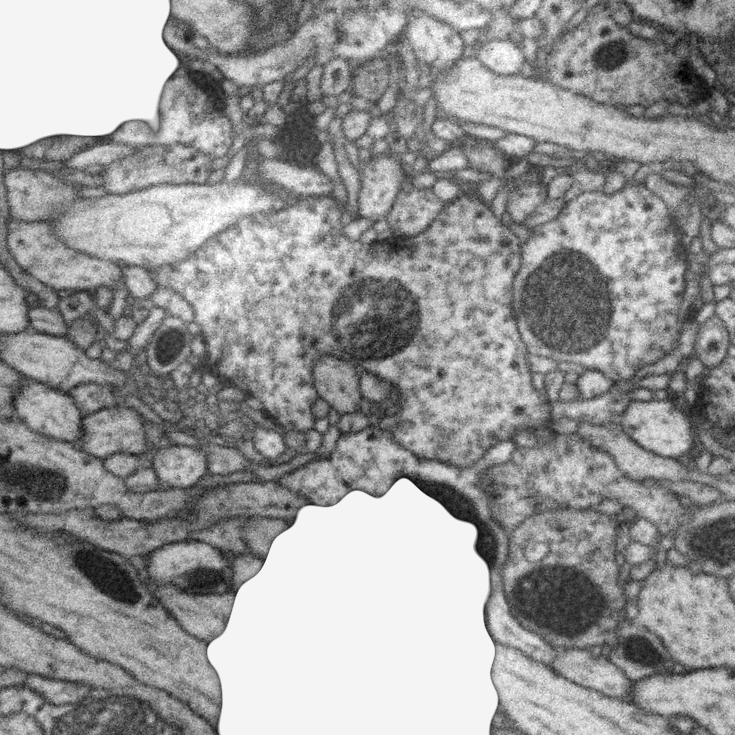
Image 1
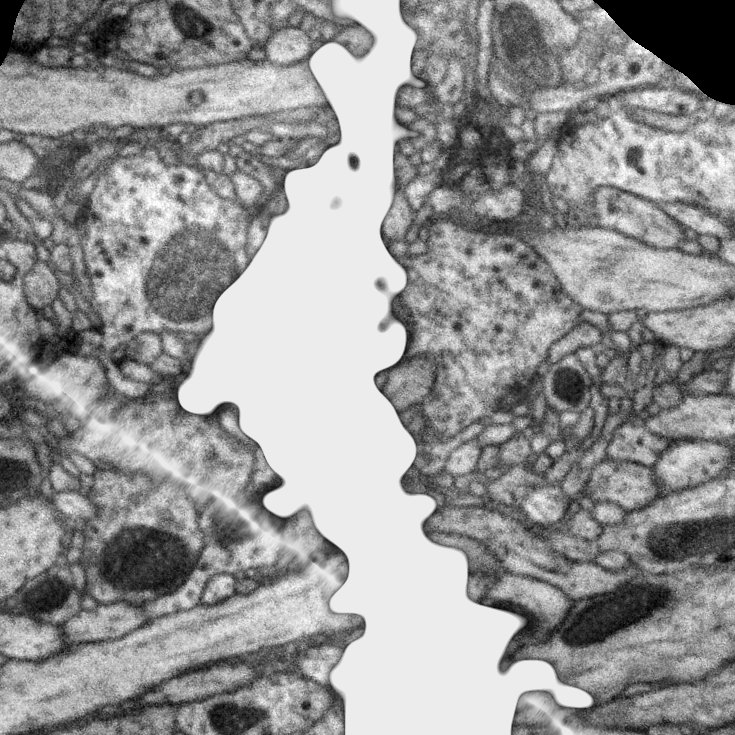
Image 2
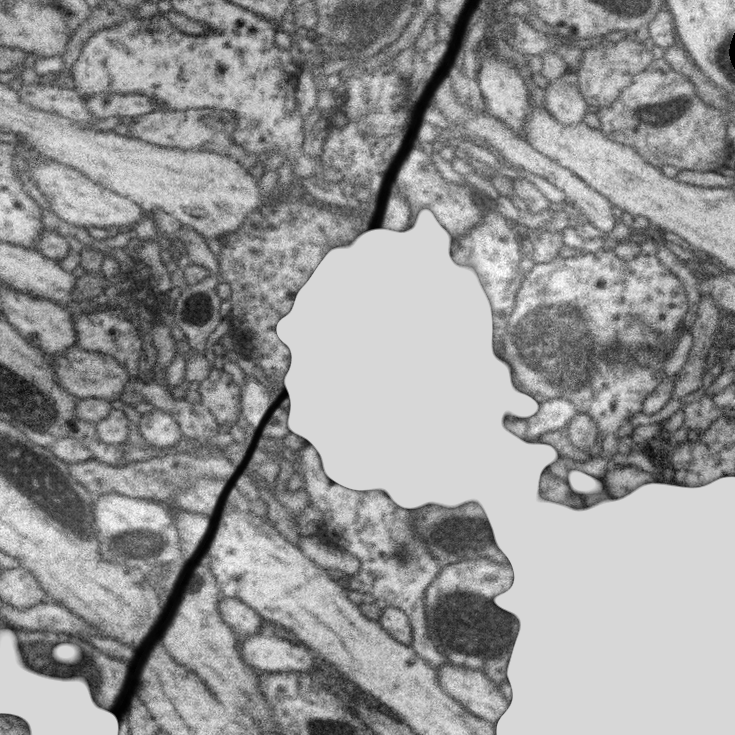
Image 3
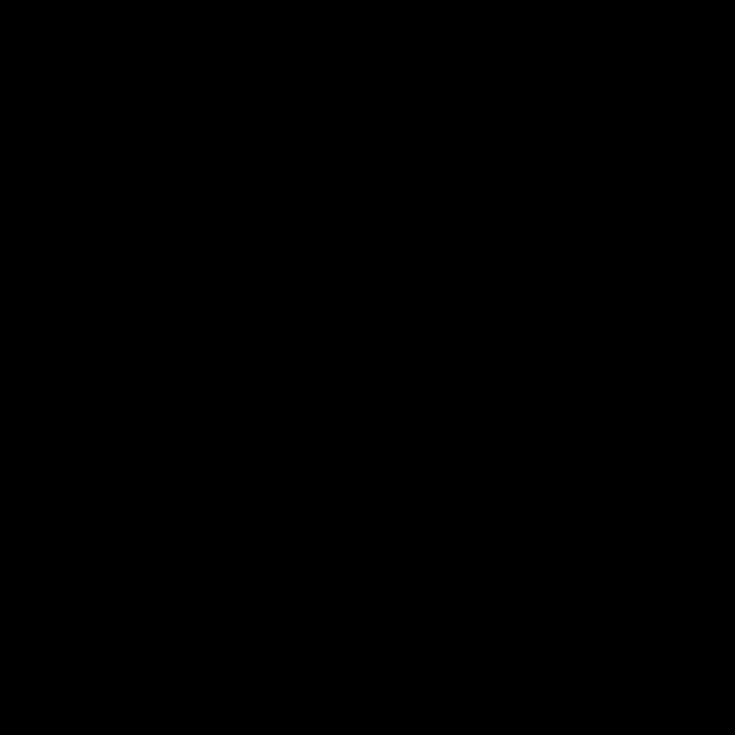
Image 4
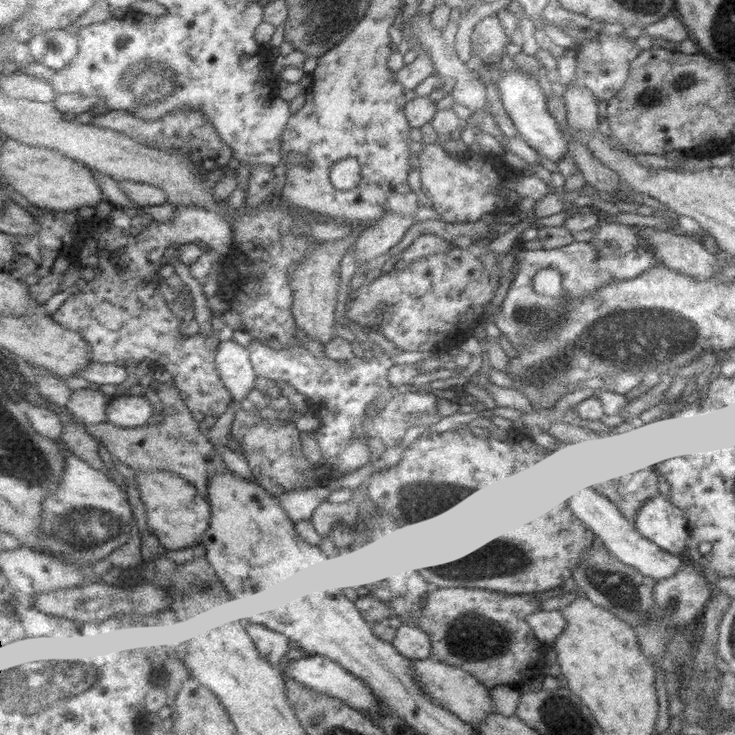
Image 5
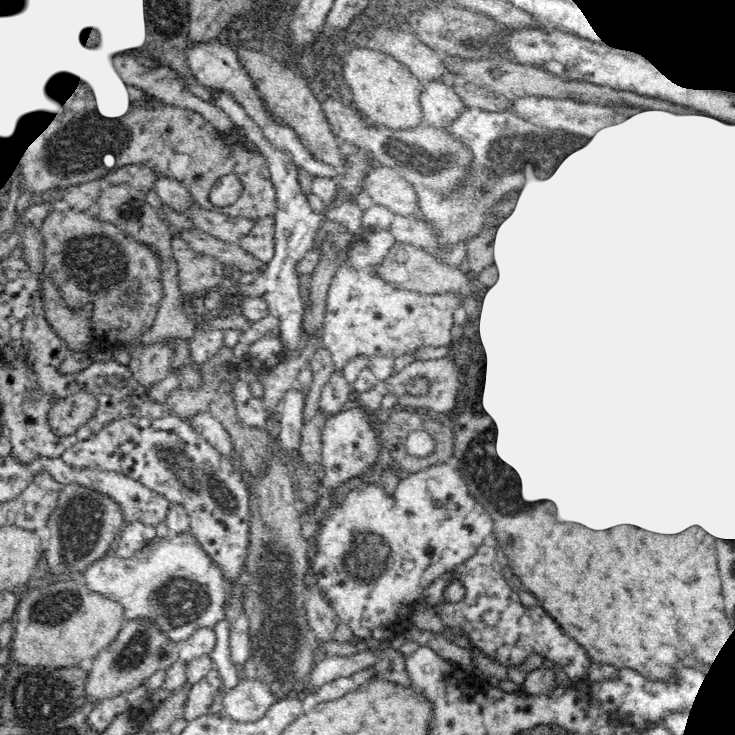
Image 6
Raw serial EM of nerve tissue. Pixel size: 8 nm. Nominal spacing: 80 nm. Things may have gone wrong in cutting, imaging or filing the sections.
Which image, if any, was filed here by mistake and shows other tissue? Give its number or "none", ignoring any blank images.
6

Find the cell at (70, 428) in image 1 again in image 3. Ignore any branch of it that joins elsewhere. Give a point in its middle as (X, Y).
(46, 324)

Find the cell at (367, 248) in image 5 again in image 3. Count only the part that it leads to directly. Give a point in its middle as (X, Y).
(391, 218)

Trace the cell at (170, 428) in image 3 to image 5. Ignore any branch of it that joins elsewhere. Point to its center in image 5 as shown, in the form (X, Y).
(125, 411)

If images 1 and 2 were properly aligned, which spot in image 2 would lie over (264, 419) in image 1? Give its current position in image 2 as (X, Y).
(465, 441)

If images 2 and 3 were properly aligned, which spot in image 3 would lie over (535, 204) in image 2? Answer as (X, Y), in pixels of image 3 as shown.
(297, 155)

